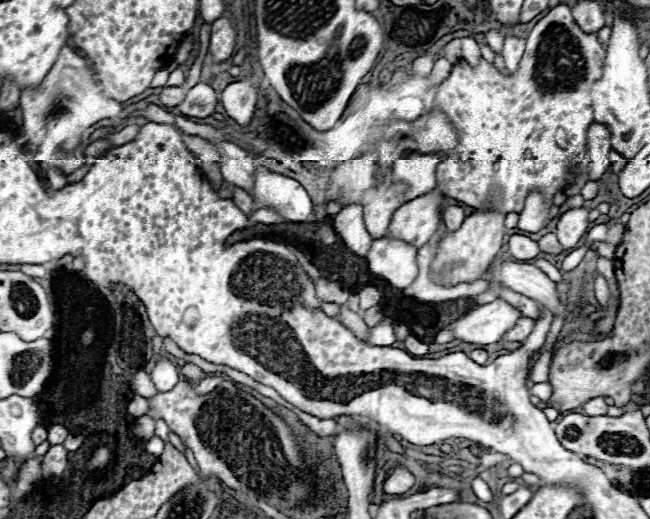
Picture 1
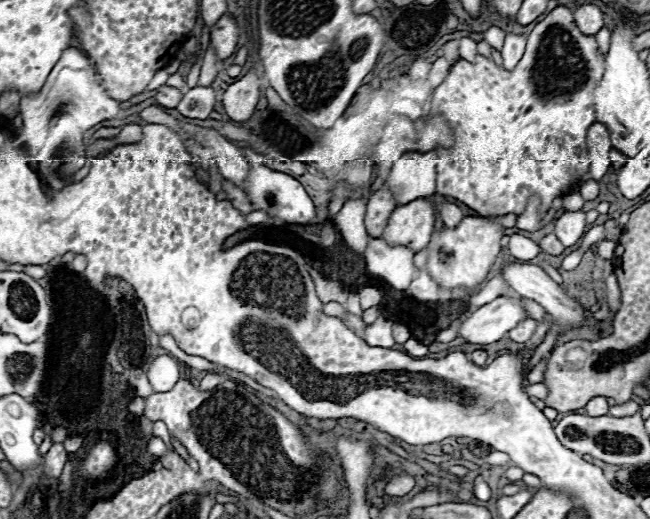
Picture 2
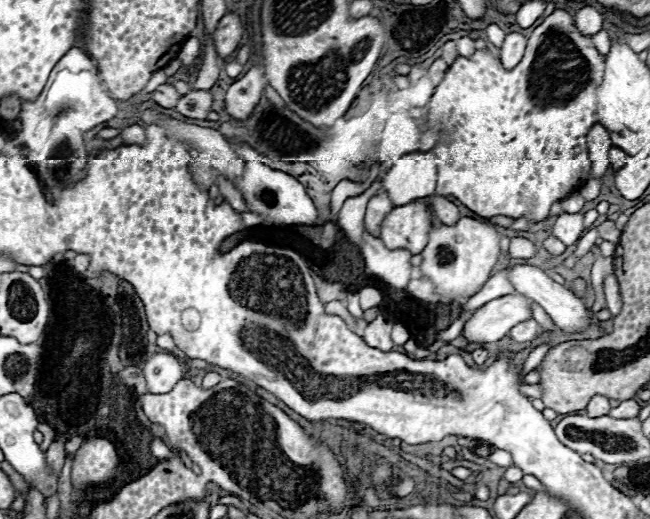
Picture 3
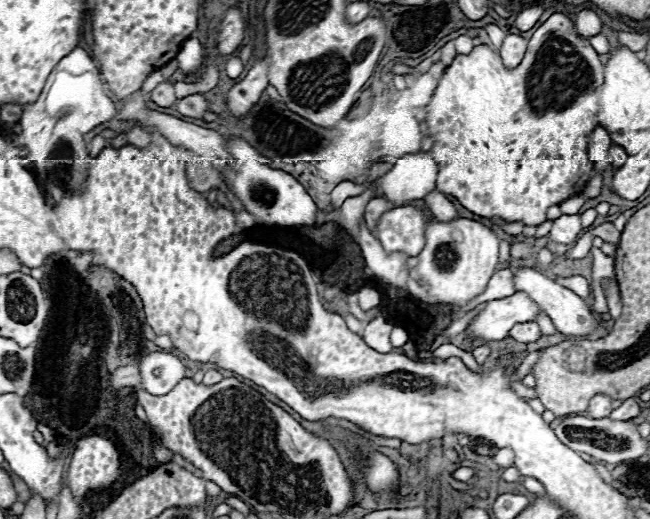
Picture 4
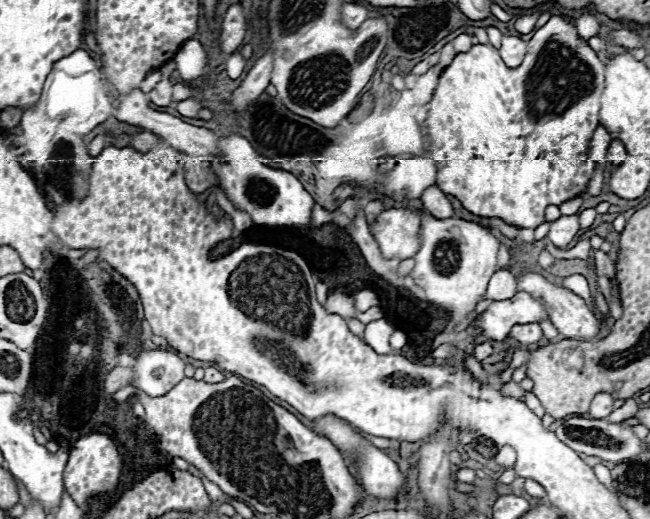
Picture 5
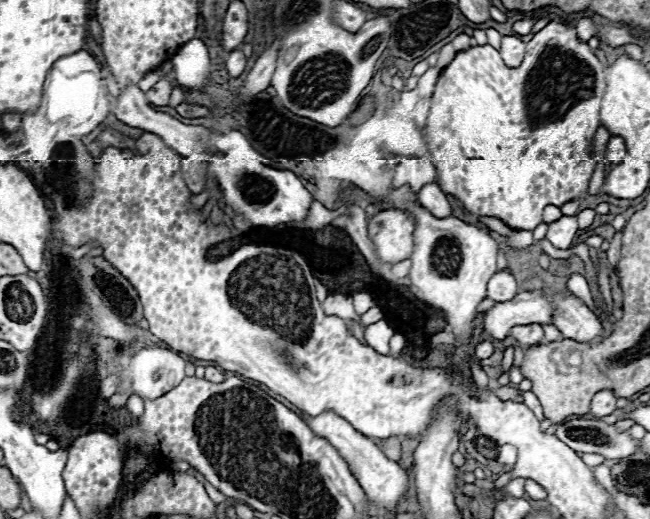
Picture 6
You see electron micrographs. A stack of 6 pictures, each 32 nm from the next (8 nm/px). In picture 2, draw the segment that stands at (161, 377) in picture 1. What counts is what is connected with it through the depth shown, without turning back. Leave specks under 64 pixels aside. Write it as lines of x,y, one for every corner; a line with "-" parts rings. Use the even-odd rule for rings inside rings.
160,354
148,364
146,376
154,392
168,392
182,378
180,362
170,354

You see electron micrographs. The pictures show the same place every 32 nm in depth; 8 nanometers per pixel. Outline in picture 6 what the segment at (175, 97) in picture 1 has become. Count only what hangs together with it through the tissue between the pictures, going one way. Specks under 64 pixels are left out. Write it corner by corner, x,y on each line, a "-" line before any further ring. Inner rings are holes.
162,78
158,84
154,84
152,90
146,92
146,98
154,106
166,106
168,98
170,98
170,92
172,92
172,84

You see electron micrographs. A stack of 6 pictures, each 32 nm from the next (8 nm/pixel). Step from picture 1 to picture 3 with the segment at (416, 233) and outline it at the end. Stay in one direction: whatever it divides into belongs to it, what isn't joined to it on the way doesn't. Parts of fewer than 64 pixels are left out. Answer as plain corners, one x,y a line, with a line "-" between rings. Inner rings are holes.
414,200
406,206
396,206
386,214
378,238
390,250
402,248
410,254
420,254
428,242
430,224
430,206
424,200

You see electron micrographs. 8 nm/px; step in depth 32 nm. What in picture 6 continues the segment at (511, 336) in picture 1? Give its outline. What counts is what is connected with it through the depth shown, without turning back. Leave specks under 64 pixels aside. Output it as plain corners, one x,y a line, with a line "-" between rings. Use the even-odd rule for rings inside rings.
526,324
526,326
514,326
510,334
522,344
522,346
536,346
544,340
544,330
540,324

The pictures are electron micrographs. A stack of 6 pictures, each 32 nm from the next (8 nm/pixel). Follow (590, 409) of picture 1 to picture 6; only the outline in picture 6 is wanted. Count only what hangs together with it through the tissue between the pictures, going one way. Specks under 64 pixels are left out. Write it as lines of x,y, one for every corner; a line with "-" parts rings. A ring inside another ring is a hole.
600,390
594,400
592,400
592,414
596,418
602,418
602,416
608,416
616,410
616,394
612,390

